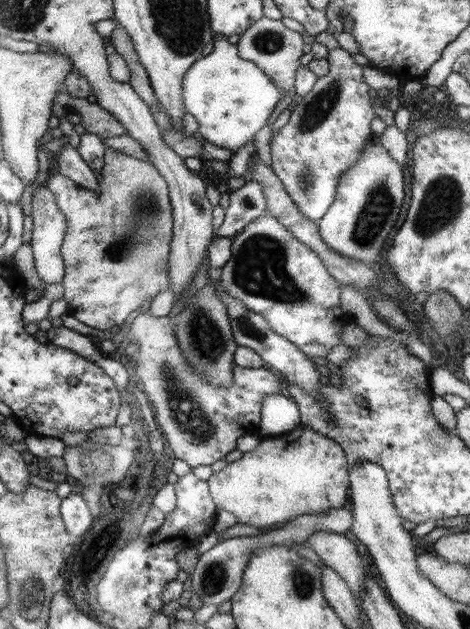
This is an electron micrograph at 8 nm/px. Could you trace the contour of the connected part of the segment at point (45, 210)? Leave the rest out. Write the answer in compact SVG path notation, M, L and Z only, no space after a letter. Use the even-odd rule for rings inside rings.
M40 184L33 190L30 216L32 217L32 230L29 245L34 260L34 274L40 278L43 286L58 284L64 274L60 245L65 235L66 218L62 216L62 212L52 197L52 192L48 190L47 184Z

